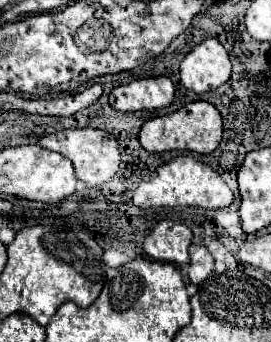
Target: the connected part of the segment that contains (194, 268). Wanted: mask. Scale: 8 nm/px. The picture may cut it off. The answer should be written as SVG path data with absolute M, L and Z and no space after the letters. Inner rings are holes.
M201 243L189 247L189 257L191 257L189 269L187 269L189 281L195 283L195 285L199 285L213 271L213 257L207 251L207 247L201 245Z

